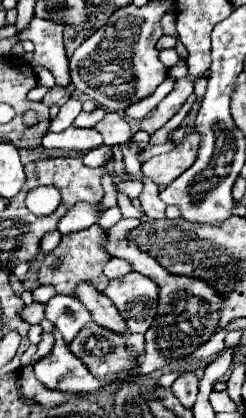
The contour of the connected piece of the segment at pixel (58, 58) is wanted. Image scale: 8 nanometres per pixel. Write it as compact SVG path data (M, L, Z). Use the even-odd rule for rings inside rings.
M34 16L30 24L16 34L18 40L32 40L34 42L34 56L31 65L42 63L56 78L56 86L68 86L70 74L68 74L68 58L62 44L62 24L42 20Z

